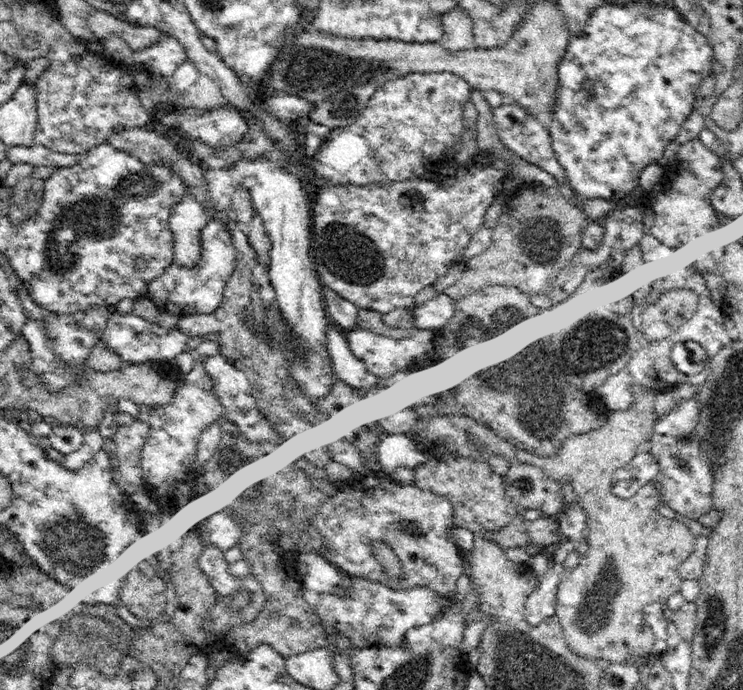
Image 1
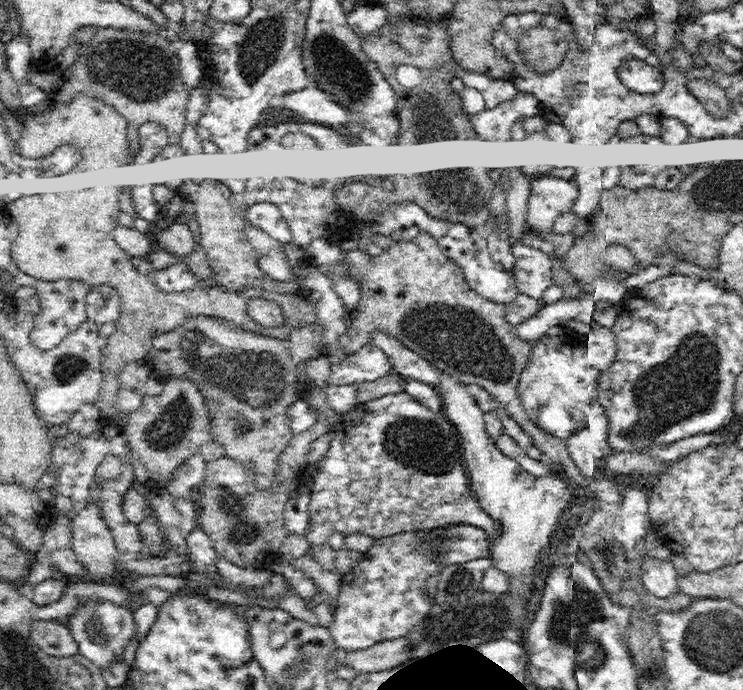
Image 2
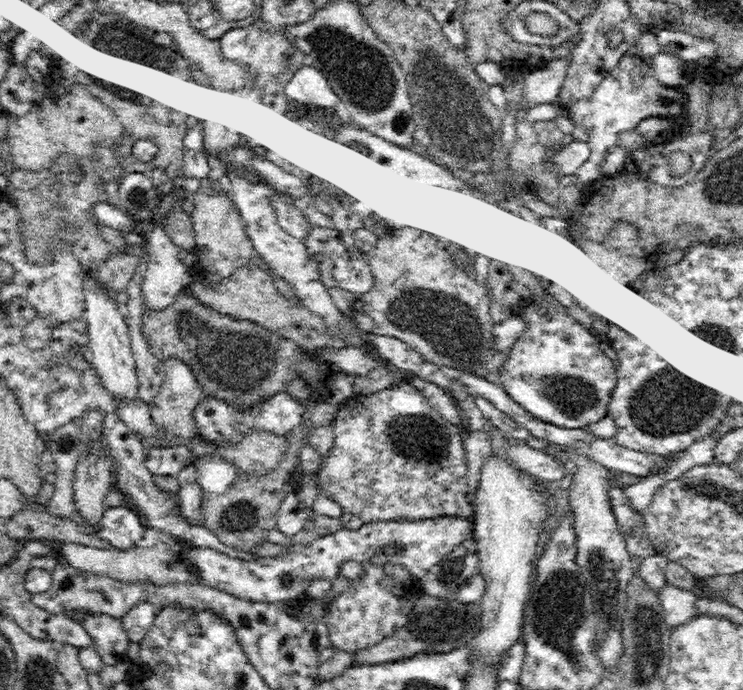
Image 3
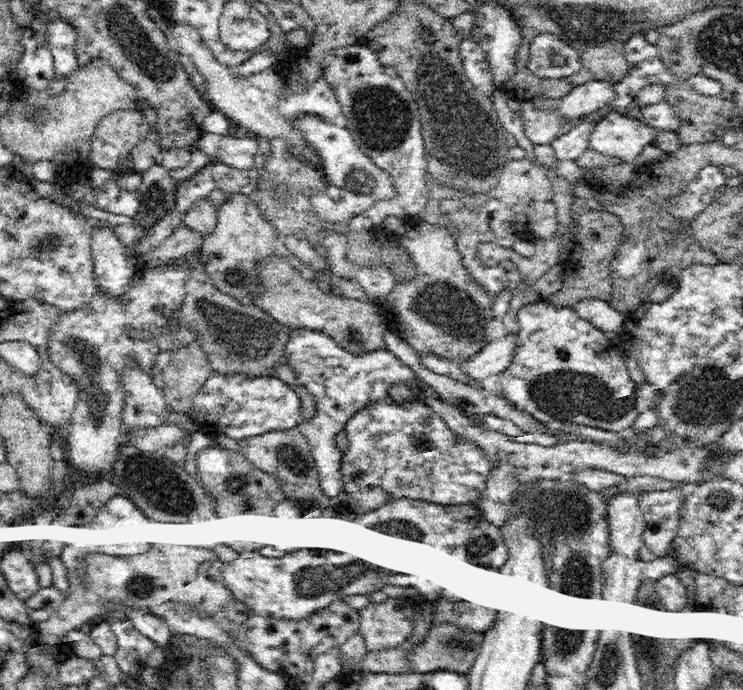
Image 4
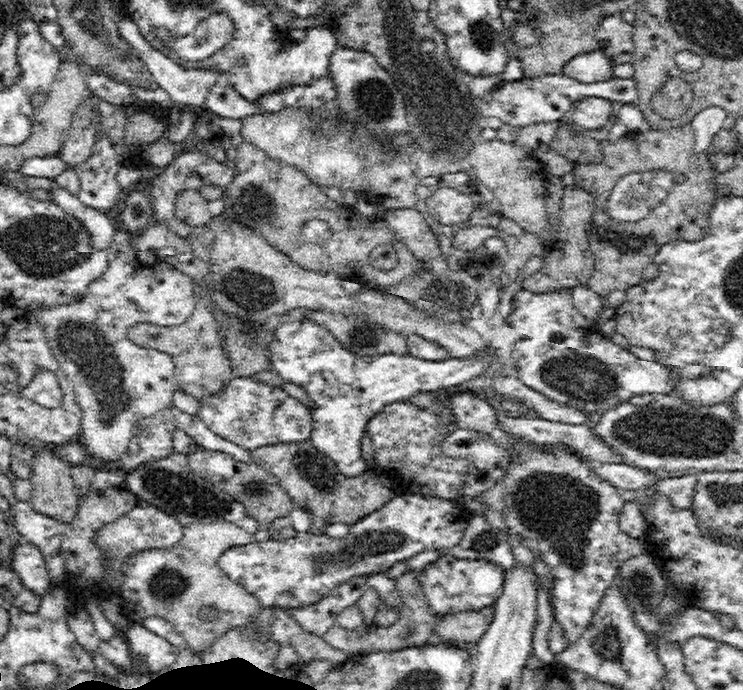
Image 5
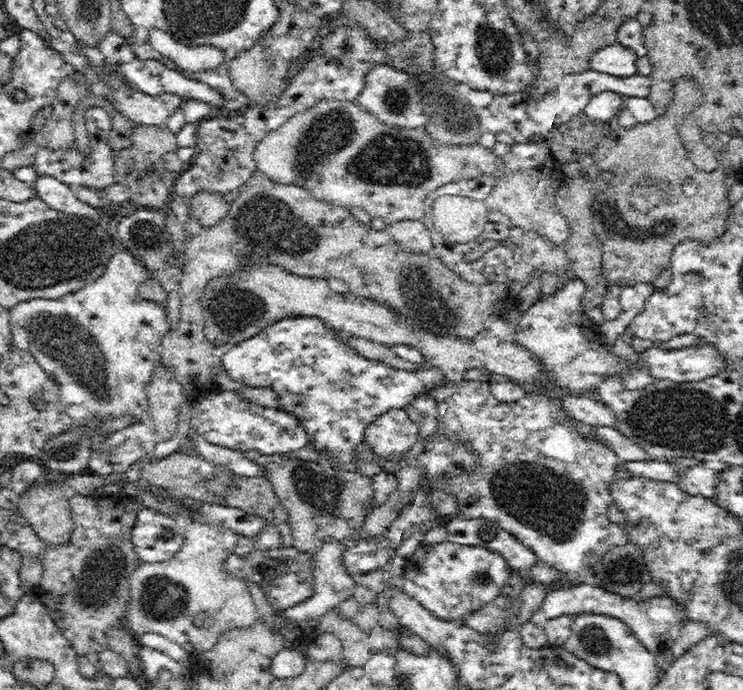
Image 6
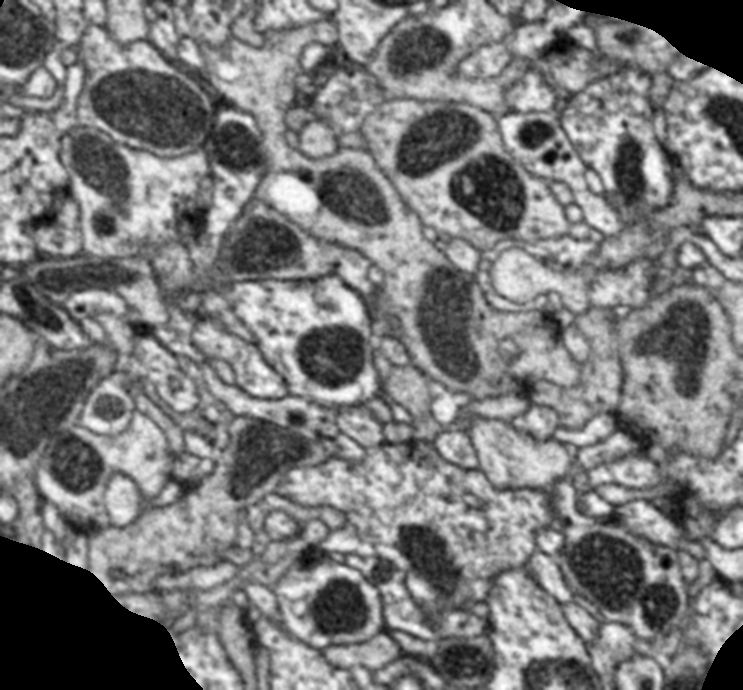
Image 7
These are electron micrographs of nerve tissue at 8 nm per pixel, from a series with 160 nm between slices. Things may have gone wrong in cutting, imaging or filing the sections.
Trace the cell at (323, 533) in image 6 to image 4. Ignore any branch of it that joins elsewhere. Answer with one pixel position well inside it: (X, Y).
(285, 454)

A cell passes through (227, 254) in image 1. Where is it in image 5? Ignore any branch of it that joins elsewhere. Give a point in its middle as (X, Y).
(570, 355)

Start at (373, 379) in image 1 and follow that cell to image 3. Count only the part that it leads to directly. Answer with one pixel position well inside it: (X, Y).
(400, 354)

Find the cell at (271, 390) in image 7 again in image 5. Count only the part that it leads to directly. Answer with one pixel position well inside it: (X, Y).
(252, 414)

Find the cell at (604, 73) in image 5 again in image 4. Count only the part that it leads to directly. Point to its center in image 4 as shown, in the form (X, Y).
(593, 96)

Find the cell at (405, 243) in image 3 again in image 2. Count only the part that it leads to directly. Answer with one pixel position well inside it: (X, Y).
(414, 293)

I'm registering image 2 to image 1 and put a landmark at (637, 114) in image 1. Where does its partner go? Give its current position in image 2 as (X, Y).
(171, 658)

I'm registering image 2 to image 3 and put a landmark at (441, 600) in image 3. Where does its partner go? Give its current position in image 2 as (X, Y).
(452, 601)

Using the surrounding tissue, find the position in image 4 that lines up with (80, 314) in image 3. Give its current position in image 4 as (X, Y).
(90, 304)

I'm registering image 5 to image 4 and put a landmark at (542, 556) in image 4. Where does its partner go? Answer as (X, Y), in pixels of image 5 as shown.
(539, 550)

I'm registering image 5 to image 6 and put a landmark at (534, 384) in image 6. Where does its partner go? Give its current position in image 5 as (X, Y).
(540, 393)

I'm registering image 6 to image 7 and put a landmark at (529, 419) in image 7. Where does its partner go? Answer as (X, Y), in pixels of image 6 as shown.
(548, 325)

